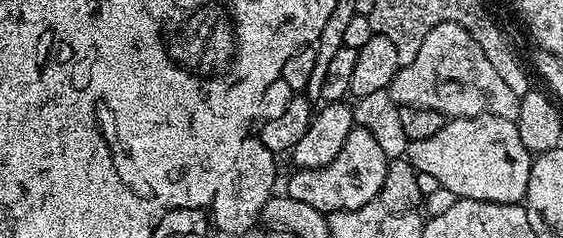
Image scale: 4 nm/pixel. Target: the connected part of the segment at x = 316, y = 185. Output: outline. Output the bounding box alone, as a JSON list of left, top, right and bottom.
[287,127,389,215]

